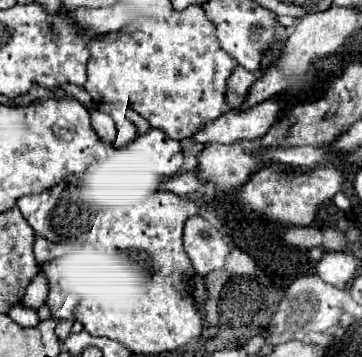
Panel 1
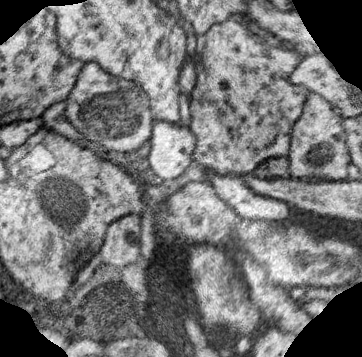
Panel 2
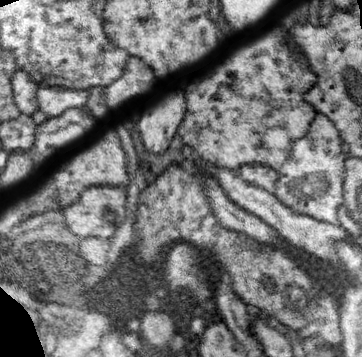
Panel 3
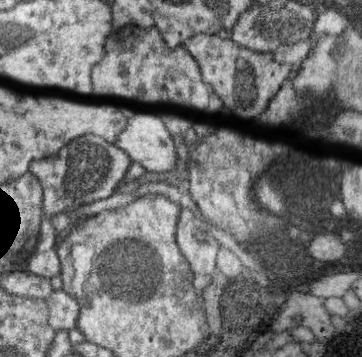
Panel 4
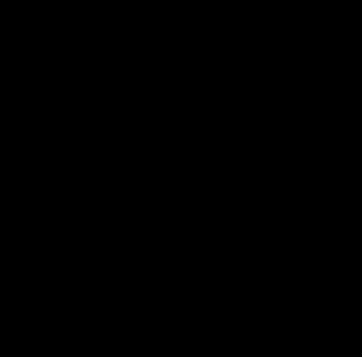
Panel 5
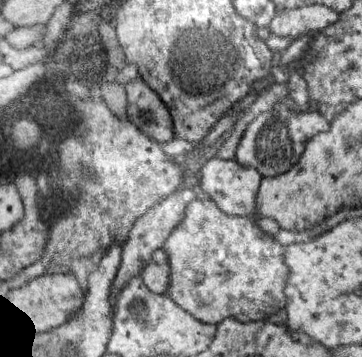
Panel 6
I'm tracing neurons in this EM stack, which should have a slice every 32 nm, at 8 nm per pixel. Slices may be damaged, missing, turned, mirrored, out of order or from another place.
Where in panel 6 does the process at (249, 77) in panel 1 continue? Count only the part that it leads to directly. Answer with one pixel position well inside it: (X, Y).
(154, 274)

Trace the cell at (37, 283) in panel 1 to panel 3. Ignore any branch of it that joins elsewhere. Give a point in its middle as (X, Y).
(51, 100)

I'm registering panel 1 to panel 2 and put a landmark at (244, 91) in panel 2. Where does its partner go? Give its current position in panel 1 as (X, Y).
(161, 54)

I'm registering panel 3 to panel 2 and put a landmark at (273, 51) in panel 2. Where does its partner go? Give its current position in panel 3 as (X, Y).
(297, 64)

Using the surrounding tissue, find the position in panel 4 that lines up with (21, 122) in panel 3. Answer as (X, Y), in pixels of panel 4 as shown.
(54, 301)

